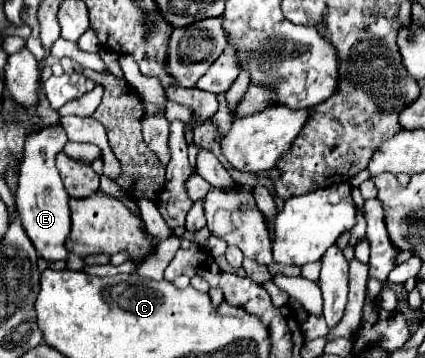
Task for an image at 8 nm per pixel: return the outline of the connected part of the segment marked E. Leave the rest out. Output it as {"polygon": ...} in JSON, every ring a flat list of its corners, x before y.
{"polygon":[[60,124,54,128,34,130,26,136,22,162,20,162,20,186,16,194,16,206,28,238,32,240,38,254,46,260,68,260,68,250,64,246,70,226,68,194,54,164,56,154,64,148,66,142,68,136]]}

